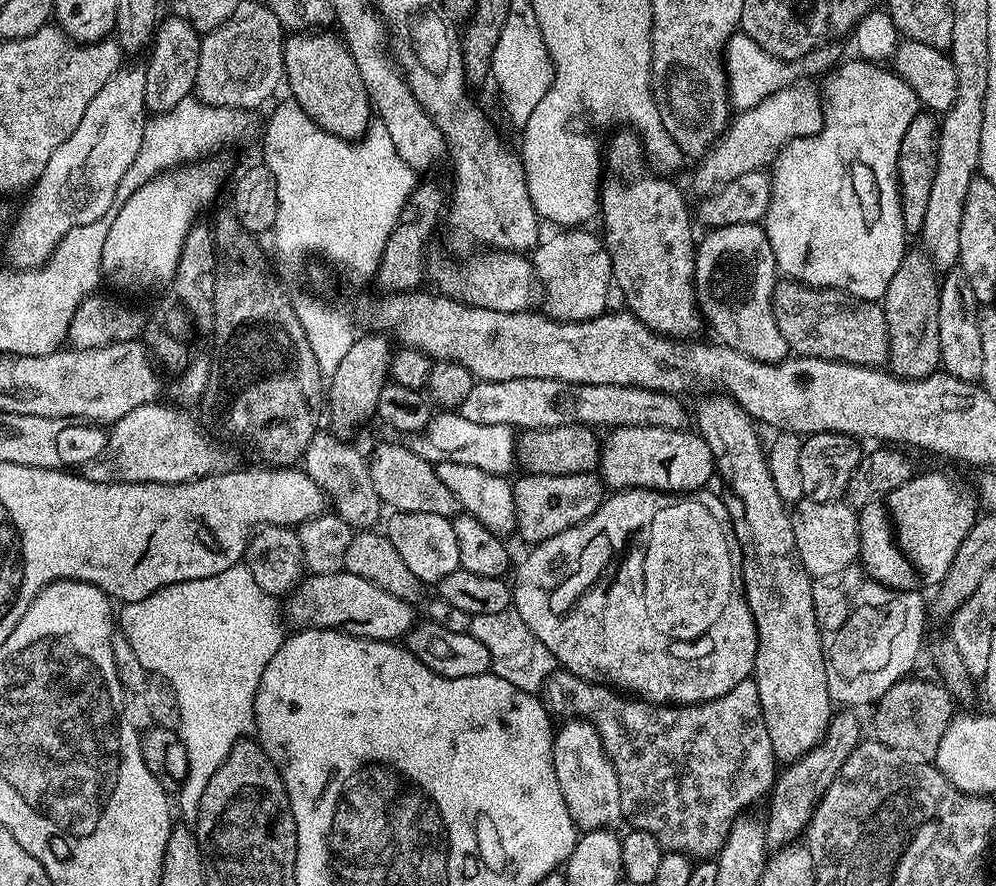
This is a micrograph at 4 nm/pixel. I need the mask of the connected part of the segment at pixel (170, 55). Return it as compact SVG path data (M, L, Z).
M183 15L172 16L169 20L161 19L154 32L154 39L147 53L148 64L144 68L146 74L145 109L149 113L159 114L166 110L174 110L178 102L189 99L193 95L198 74L198 54L201 37Z

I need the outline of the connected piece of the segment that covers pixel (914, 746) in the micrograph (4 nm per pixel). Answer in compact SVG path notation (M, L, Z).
M905 678L899 680L894 686L890 686L890 690L886 690L886 694L881 700L876 701L874 711L876 711L876 732L875 739L881 740L886 746L897 748L899 752L903 752L912 758L934 758L938 754L938 742L942 742L942 734L946 734L948 723L954 719L954 711L952 712L952 704L954 705L954 697L943 683L935 682L931 684L928 680L912 680L913 678Z

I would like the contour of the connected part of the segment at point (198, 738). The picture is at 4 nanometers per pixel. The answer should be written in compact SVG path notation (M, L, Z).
M239 563L210 578L187 580L160 588L154 594L133 604L125 604L119 609L118 628L130 642L130 650L134 650L138 662L142 662L145 670L153 677L166 681L178 698L178 731L186 746L188 759L188 773L178 793L178 812L188 819L185 821L195 821L206 782L210 782L218 766L226 762L232 747L253 731L256 719L254 698L262 670L266 670L270 658L278 654L286 639L286 631L280 625L282 612L281 609L280 612L276 609L276 604L277 601L267 596L262 586L258 586L248 567Z

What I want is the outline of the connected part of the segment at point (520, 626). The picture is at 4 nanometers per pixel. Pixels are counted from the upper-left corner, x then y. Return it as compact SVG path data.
M515 607L498 611L497 614L480 614L472 617L469 632L489 651L493 675L505 678L506 682L517 686L518 689L537 693L557 669L553 654L534 637Z

